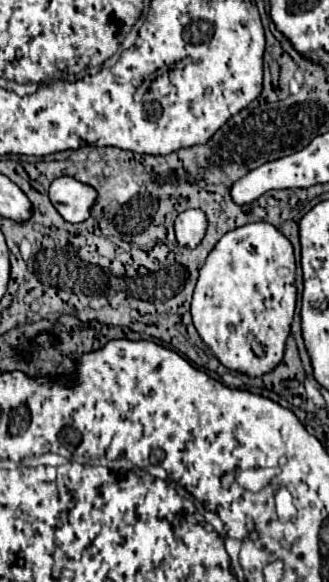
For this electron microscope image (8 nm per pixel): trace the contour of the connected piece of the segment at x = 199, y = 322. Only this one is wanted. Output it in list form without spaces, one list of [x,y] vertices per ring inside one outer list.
[[[254,222],[226,232],[208,254],[190,312],[200,338],[226,368],[262,376],[278,366],[296,306],[294,272],[290,240],[268,222]]]

